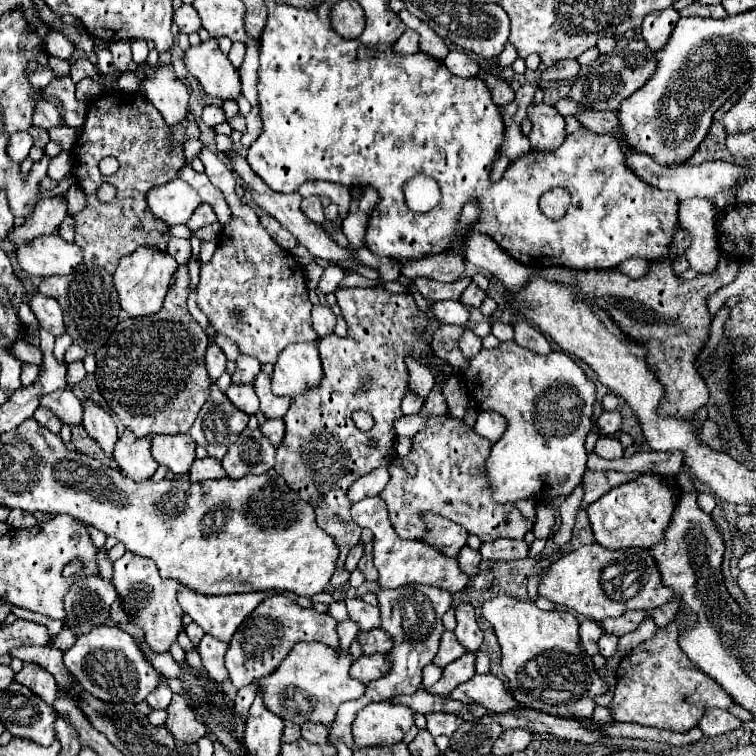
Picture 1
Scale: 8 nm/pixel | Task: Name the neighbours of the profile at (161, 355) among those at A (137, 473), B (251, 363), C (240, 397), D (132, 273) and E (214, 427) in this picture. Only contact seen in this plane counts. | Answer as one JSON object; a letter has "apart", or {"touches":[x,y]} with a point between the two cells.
{"A":{"touches":[136,435]},"B":"apart","C":"apart","D":{"touches":[152,313]},"E":{"touches":[201,407]}}

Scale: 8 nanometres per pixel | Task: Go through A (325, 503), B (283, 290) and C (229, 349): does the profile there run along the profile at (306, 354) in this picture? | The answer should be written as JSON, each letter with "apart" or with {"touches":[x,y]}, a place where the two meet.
{"A":{"touches":[321,371]},"B":{"touches":[292,343]},"C":"apart"}

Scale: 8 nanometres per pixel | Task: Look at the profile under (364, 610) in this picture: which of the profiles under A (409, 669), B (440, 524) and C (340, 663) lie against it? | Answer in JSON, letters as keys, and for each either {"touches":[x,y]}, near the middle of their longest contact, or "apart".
{"A":{"touches":[380,616]},"B":"apart","C":"apart"}

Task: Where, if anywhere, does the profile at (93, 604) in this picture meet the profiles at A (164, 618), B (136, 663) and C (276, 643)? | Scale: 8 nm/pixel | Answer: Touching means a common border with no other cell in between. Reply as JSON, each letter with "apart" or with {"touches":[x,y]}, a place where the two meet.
{"A":{"touches":[115,588]},"B":{"touches":[91,630]},"C":"apart"}

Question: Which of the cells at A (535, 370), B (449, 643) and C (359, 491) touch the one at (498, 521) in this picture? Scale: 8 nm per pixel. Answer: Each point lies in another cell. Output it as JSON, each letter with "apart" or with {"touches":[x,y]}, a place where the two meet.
{"A":{"touches":[488,483]},"B":"apart","C":{"touches":[387,482]}}

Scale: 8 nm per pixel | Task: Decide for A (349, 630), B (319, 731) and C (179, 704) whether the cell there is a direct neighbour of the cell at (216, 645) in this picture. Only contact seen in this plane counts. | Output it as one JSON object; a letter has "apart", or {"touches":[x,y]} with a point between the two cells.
{"A":"apart","B":"apart","C":"apart"}

